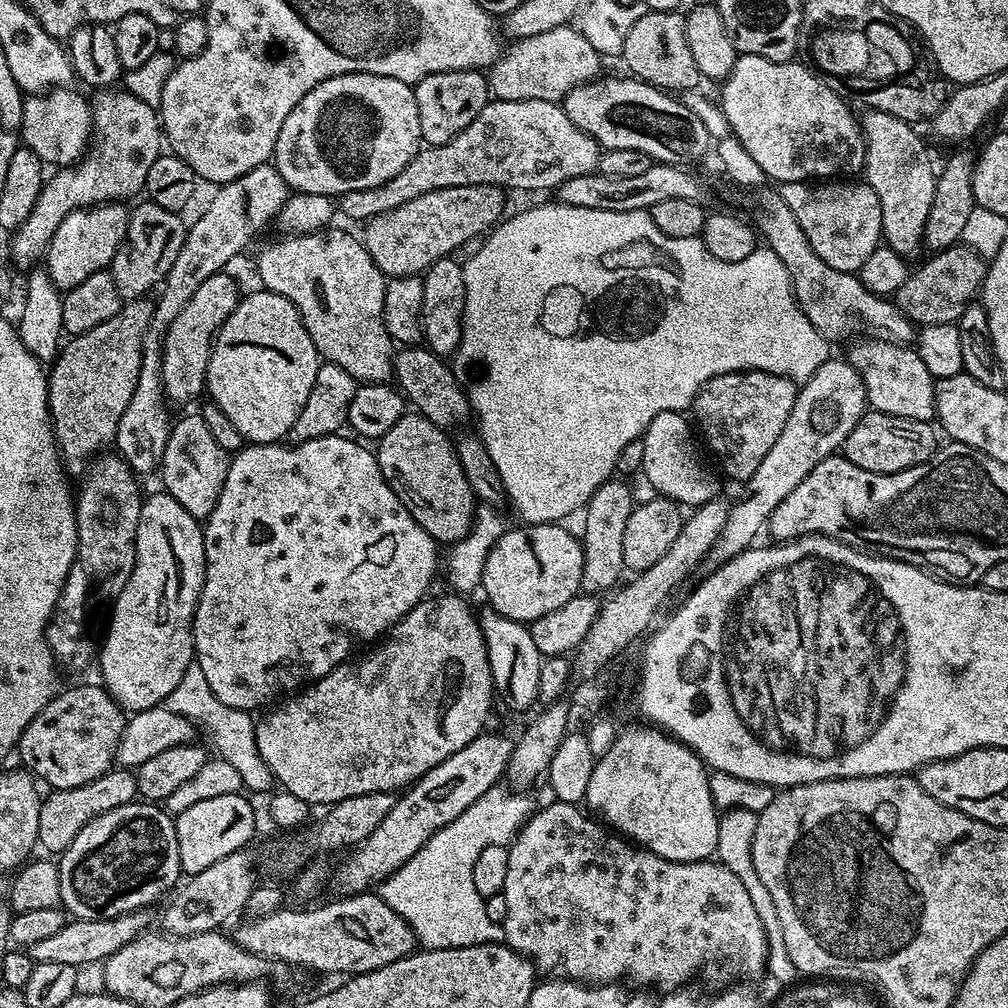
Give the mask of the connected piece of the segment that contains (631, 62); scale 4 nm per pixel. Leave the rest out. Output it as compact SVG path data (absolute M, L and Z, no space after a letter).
M679 11L675 12L650 12L639 18L638 22L631 26L629 34L626 35L625 44L621 46L619 59L624 62L635 79L644 80L653 84L655 88L663 88L674 94L683 94L689 90L696 90L701 87L702 77L698 65L694 63L689 44L686 43L686 22Z

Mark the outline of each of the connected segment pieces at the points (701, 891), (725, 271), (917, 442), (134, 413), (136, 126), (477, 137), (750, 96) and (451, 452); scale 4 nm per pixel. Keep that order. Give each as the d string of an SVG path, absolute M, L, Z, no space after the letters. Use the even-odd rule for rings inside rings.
M551 803L541 812L533 811L512 841L502 893L506 898L504 940L519 956L530 960L537 973L596 986L623 981L625 976L636 986L661 988L664 994L691 985L688 983L704 971L741 976L744 982L765 975L768 935L734 870L712 858L685 864L662 858L613 834L587 811L579 812L577 805Z
M553 202L553 204L540 204L537 208L530 209L529 212L518 213L517 216L510 216L501 219L500 223L483 237L482 243L484 245L469 260L465 259L463 261L464 277L466 278L466 306L464 307L462 321L462 338L455 356L451 357L450 367L456 373L456 379L460 381L460 387L468 394L468 404L472 407L474 420L480 423L478 435L483 440L490 458L494 458L494 466L500 475L507 503L509 505L512 503L513 510L524 519L523 523L525 525L564 522L567 521L566 518L571 512L577 511L576 513L579 513L587 505L588 500L594 494L594 490L598 490L598 486L602 486L608 480L613 479L618 454L622 454L623 448L629 442L641 439L647 427L650 426L650 422L662 411L683 413L695 400L696 395L700 392L700 387L706 382L710 382L710 378L718 378L722 374L730 374L731 372L768 372L771 376L787 376L789 380L803 382L816 373L818 366L822 366L830 359L830 352L828 352L830 341L822 334L818 334L818 330L814 330L810 318L806 318L806 314L800 309L800 303L796 301L796 295L792 293L792 283L786 266L782 266L782 258L778 258L778 254L770 252L766 246L759 247L754 254L742 258L742 262L722 262L722 258L714 258L714 254L710 254L710 250L706 250L704 241L700 236L670 238L666 234L662 234L662 230L658 230L658 226L654 226L651 211L586 210L586 206L570 206L569 204Z
M868 410L844 439L842 455L850 462L854 462L854 466L862 466L862 470L878 474L894 474L910 470L919 464L928 463L928 459L936 452L937 429L932 427L933 425L926 420L898 418L894 414Z
M271 163L260 164L254 170L242 174L242 178L238 178L229 184L219 185L213 192L216 193L213 194L212 201L208 204L208 209L193 224L191 221L187 225L182 250L178 254L178 258L174 260L174 266L170 268L170 274L165 278L162 287L159 289L160 300L157 299L154 303L154 318L150 318L150 326L146 330L146 338L144 339L144 353L142 354L142 366L138 374L138 386L134 386L134 398L130 398L130 406L126 406L126 410L122 410L122 418L118 422L118 430L114 441L115 451L123 457L131 466L132 471L137 474L143 474L143 472L155 473L159 469L160 459L166 450L168 435L172 432L173 421L171 419L168 420L168 407L170 407L170 404L164 394L164 383L160 373L160 350L170 322L174 322L174 318L178 318L178 314L182 314L182 310L188 305L190 298L194 298L194 292L198 290L198 286L202 286L202 282L206 282L206 278L210 278L210 274L218 274L225 271L229 267L228 263L267 224L271 225L275 221L276 216L282 210L282 206L287 202L290 195L287 182L284 181L282 174Z
M108 90L94 100L92 104L92 139L90 141L90 154L86 154L79 162L71 166L61 167L47 177L44 189L38 194L38 202L34 202L34 210L30 210L30 216L22 226L11 233L12 256L10 260L17 269L28 270L37 263L36 256L43 257L48 250L48 244L54 238L54 230L75 208L95 206L109 202L128 202L135 192L144 192L146 174L150 174L150 166L162 154L162 125L157 109L134 94L125 90Z
M489 99L488 105L450 142L430 144L421 147L414 158L394 178L366 190L354 190L339 197L338 212L348 220L367 222L378 214L386 214L430 190L446 190L450 186L478 186L479 184L498 184L505 190L517 188L520 192L544 192L547 188L559 189L570 178L582 178L582 174L597 171L600 166L599 142L586 134L565 114L563 107L555 100L498 100Z
M737 55L734 62L734 70L730 70L730 74L723 80L721 88L724 89L721 90L720 96L718 95L718 103L720 109L726 114L731 135L741 140L742 146L746 148L746 153L750 154L755 162L758 162L769 181L774 180L773 182L779 185L782 183L798 183L800 181L812 182L817 178L852 178L863 169L864 131L860 129L857 113L852 113L853 105L845 100L843 96L834 94L834 90L830 90L830 86L826 86L826 82L822 82L803 64L799 62L779 64L778 62L770 62L766 58L758 58L757 56Z
M408 410L402 418L398 418L398 422L394 422L394 426L390 426L390 430L386 430L384 436L379 437L377 444L380 445L375 445L374 451L378 466L414 522L418 522L418 526L422 526L422 530L426 530L426 534L430 534L440 546L451 546L466 538L476 518L478 501L470 490L470 482L466 482L466 474L462 474L462 462L458 462L453 437L430 422L430 418L421 416L415 410Z

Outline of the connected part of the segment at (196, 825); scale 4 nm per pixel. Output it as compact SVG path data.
M238 792L218 794L218 798L197 802L175 813L180 871L185 877L197 876L206 870L206 866L214 866L214 862L226 858L226 854L234 854L249 847L248 843L256 832L256 812L247 798L247 795Z

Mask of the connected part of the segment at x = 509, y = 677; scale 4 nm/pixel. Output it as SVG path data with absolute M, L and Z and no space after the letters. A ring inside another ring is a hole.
M491 606L485 607L485 612L479 613L480 629L484 635L484 641L488 647L490 658L490 674L492 686L497 697L504 696L504 700L512 708L528 708L538 700L538 674L540 673L540 661L542 659L538 646L534 646L532 629L525 621L508 618L498 613Z

